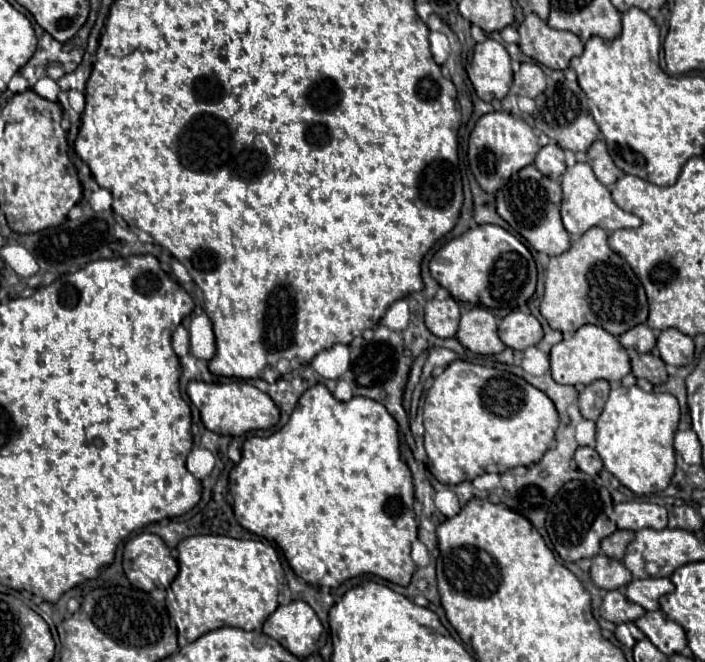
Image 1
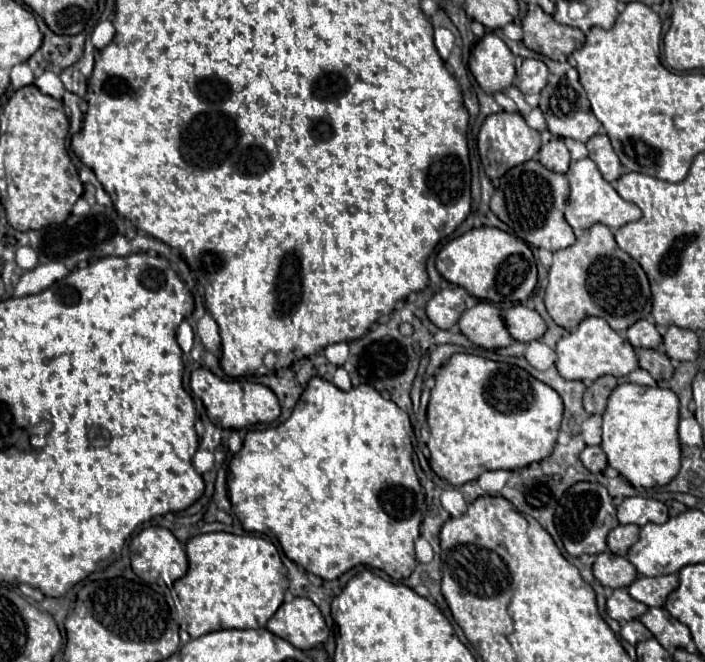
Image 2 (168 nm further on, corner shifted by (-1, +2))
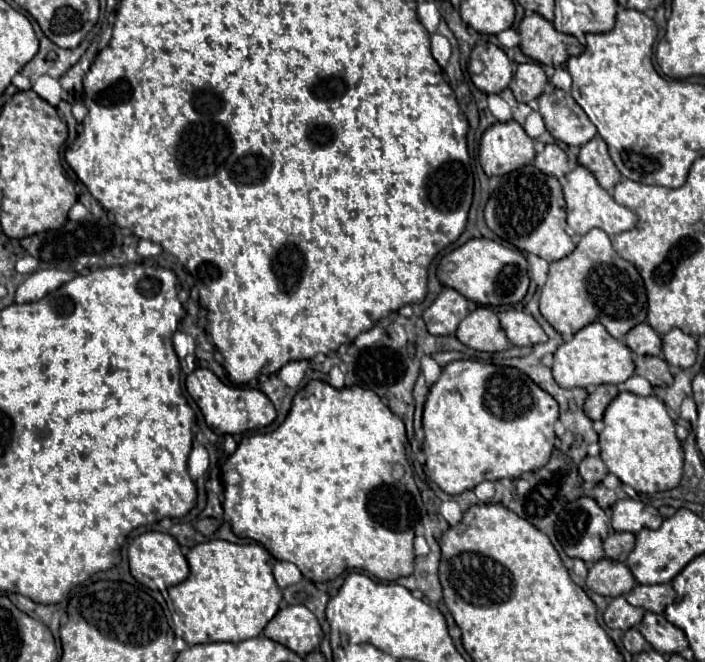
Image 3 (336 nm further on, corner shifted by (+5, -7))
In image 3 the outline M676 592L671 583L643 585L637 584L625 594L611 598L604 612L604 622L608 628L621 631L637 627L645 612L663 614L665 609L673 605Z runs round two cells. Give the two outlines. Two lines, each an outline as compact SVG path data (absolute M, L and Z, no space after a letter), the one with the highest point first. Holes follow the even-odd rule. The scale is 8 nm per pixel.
M671 583L643 585L637 584L625 594L625 599L632 606L644 608L648 612L663 614L665 609L673 605L676 599L676 592Z
M624 596L611 598L608 602L603 616L606 626L611 629L626 631L637 627L646 612L644 608L630 605Z

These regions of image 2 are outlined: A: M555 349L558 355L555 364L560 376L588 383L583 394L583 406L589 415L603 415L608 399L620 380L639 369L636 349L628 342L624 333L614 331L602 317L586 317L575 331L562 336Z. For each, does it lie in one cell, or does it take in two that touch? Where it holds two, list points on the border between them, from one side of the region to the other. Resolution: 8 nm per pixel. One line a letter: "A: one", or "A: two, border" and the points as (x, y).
A: two, border (620, 379), (612, 374), (604, 374), (588, 383)

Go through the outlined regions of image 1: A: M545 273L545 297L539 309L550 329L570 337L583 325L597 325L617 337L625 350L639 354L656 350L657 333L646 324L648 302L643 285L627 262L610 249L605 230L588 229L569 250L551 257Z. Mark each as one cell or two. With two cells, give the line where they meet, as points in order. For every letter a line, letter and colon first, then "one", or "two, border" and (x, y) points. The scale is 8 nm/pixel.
A: two, border (645, 324), (637, 324), (617, 337)

